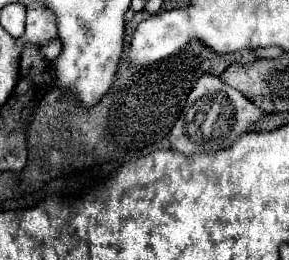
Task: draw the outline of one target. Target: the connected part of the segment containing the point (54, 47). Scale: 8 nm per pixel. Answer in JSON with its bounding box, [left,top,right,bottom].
[39,39,61,61]

